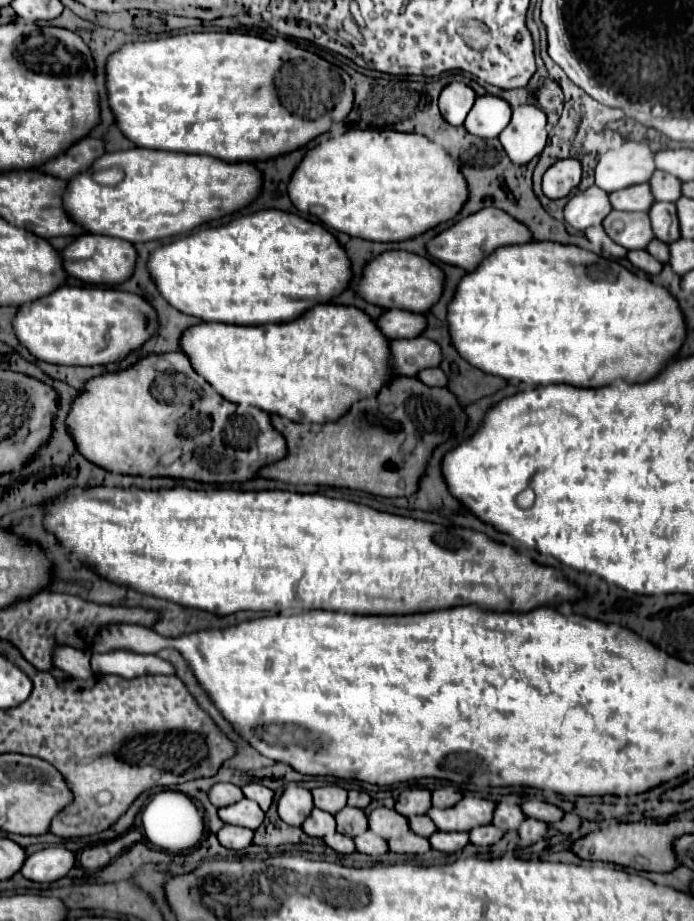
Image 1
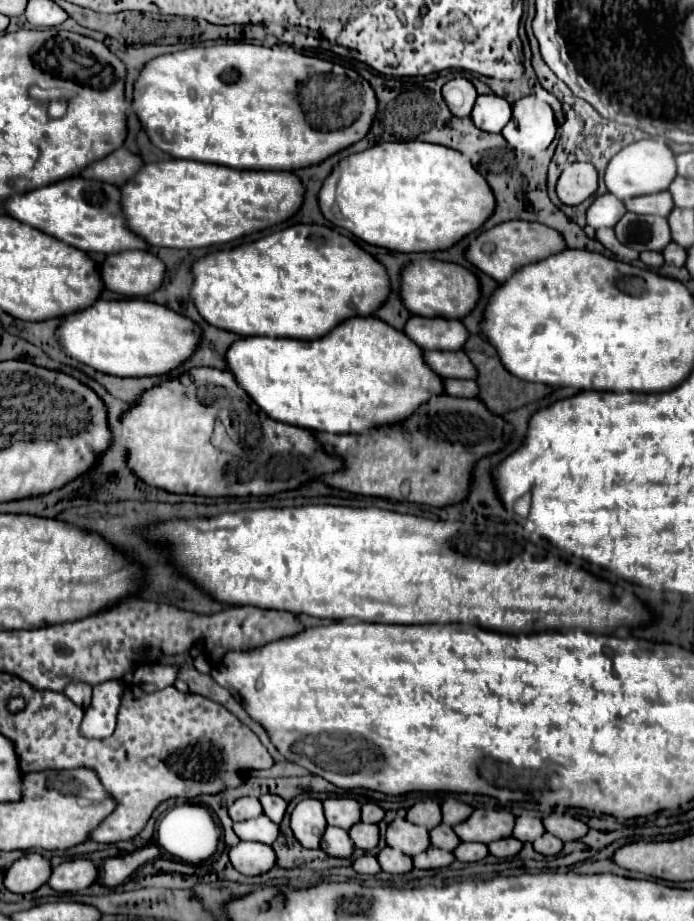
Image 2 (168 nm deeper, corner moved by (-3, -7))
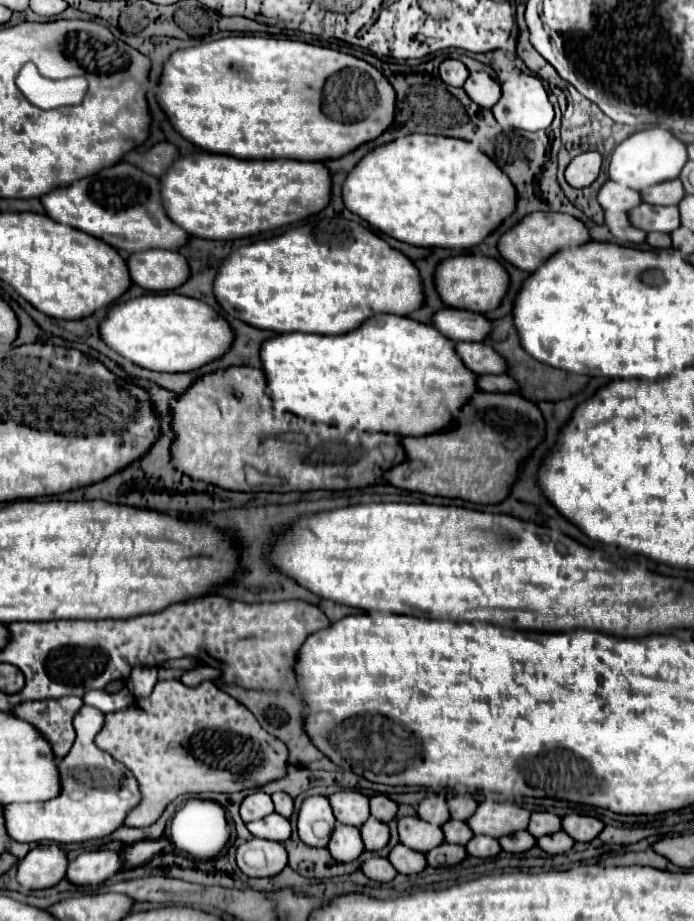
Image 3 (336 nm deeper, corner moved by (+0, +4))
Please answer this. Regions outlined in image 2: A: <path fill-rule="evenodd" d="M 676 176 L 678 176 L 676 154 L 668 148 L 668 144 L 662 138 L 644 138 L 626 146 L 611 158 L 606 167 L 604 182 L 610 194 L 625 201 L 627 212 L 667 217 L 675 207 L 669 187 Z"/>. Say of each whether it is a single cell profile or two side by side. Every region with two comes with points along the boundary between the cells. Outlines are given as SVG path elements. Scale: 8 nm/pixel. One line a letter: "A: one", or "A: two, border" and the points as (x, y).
A: two, border (668, 191), (663, 189), (654, 193), (635, 195), (624, 200)

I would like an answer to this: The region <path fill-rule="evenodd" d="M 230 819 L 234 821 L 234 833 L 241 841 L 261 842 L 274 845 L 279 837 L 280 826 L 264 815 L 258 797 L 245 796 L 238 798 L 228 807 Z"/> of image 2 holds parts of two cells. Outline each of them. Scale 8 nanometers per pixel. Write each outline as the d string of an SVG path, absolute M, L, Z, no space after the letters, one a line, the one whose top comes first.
M248 795L236 799L228 807L228 814L230 815L230 819L235 823L258 818L264 814L264 810L258 797Z
M264 814L255 819L235 822L233 829L241 841L261 842L261 844L269 845L274 845L280 832L280 826Z

